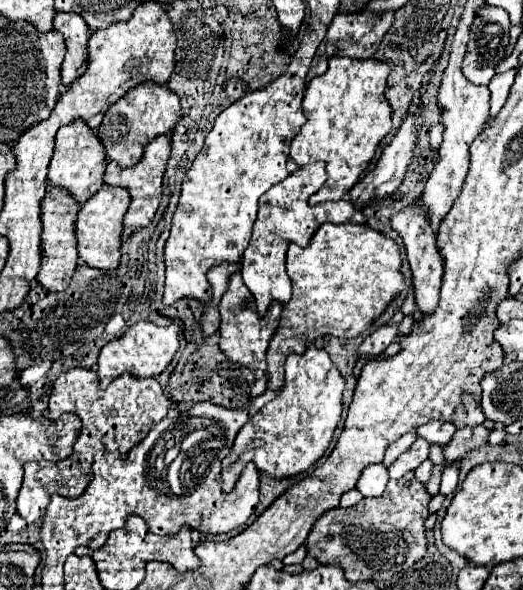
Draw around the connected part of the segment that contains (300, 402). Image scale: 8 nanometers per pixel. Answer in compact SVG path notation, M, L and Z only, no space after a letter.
M309 343L305 353L291 353L285 361L285 385L279 395L255 413L245 427L237 433L229 457L223 461L223 491L229 491L243 467L253 461L261 473L277 479L303 473L311 467L329 447L337 429L343 405L345 379L327 355L325 349Z

